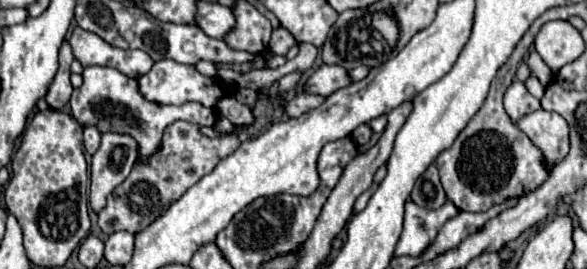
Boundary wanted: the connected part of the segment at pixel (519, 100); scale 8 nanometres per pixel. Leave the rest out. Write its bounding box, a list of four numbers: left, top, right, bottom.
[504,81,540,121]

